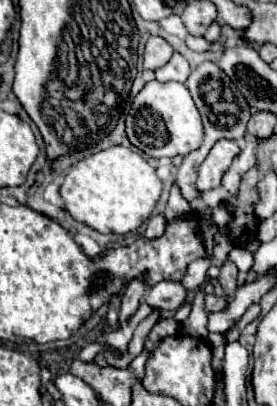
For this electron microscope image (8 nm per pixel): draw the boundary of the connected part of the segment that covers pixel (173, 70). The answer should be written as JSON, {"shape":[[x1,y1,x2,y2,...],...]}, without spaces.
{"shape":[[173,53,173,57,171,57,171,61,167,61,167,65,163,65,163,67,159,67,157,71,155,71,155,77,157,77,157,81,179,81,179,83,185,83,187,81,187,77,189,77,189,73,191,73,191,69,189,69,189,63,187,63,187,59,181,55,181,53]]}

